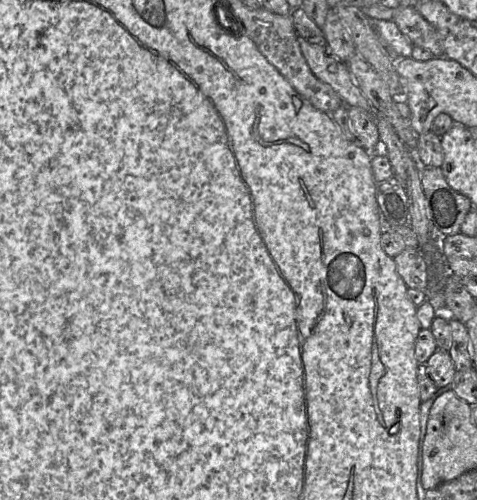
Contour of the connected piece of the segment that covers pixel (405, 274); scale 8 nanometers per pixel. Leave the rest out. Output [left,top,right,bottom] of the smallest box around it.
[393,248,429,291]

